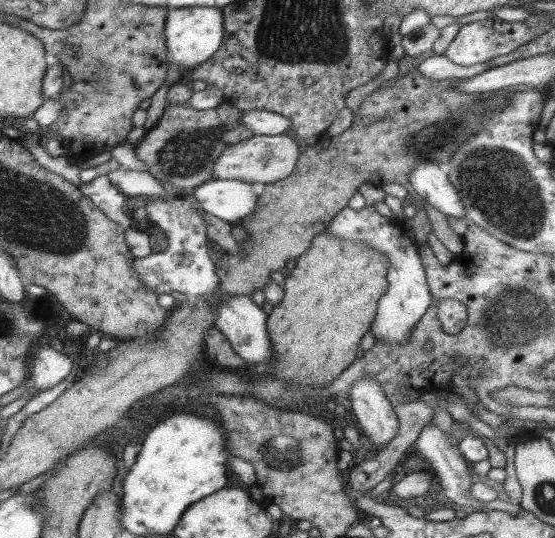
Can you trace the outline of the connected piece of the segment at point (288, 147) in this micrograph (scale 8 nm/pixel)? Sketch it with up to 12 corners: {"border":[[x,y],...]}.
{"border":[[286,134],[248,135],[212,164],[210,179],[270,184],[292,174]]}

